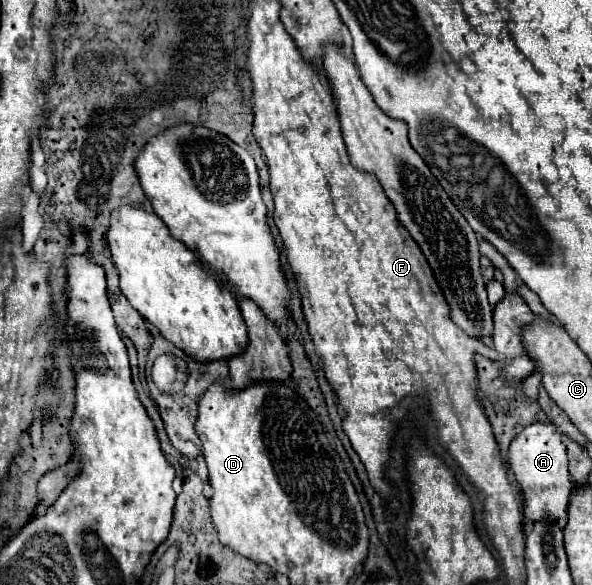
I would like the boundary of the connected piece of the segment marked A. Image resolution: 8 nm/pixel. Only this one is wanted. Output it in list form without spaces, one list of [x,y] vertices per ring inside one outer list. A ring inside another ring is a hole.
[[[536,420],[526,426],[510,444],[508,462],[510,468],[524,490],[524,516],[534,522],[544,516],[554,516],[556,520],[564,520],[568,514],[568,500],[574,490],[574,484],[568,474],[568,458],[562,430],[550,420]]]

